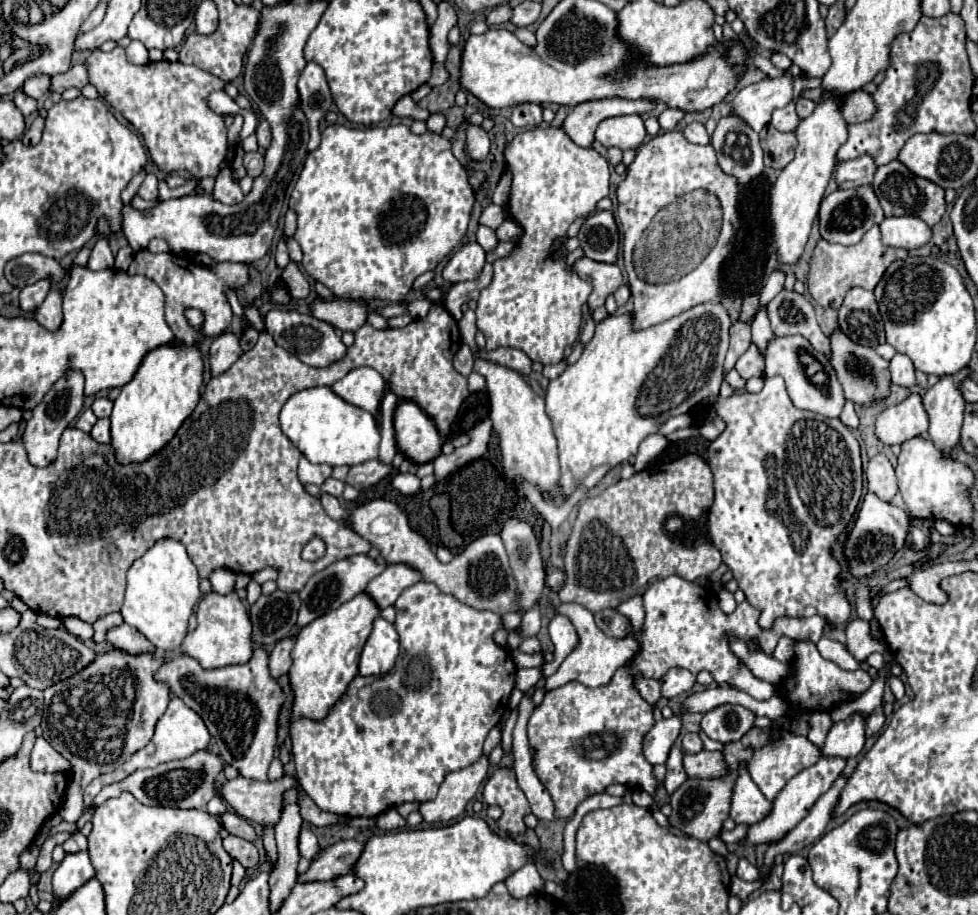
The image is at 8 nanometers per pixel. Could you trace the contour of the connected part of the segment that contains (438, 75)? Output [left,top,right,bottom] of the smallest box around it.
[427,62,451,86]

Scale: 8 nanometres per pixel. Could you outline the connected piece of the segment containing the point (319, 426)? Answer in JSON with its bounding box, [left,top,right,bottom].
[279,386,379,466]

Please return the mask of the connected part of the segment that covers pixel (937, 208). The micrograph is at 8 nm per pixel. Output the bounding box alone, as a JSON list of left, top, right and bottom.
[871,160,945,226]

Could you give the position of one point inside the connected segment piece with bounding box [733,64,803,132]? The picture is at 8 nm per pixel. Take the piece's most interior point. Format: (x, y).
(755, 104)

